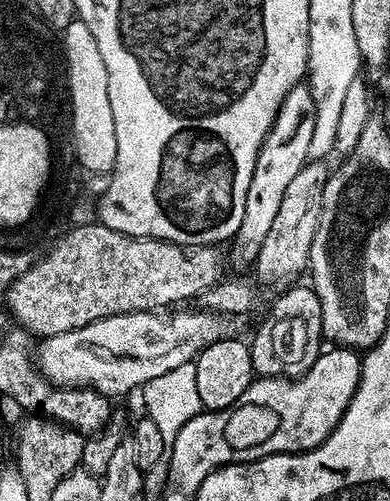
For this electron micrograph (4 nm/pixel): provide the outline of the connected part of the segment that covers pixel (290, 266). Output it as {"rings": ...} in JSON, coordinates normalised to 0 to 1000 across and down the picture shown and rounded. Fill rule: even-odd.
{"rings":[[[797,317],[774,331],[774,339],[764,339],[764,347],[754,347],[744,373],[733,377],[733,387],[723,395],[723,411],[713,411],[713,427],[672,483],[672,499],[651,529],[659,551],[654,557],[669,569],[674,569],[672,565],[736,569],[741,563],[756,561],[749,557],[769,541],[790,535],[795,491],[805,483],[805,467],[826,419],[831,373],[846,349],[846,335],[838,335],[836,329],[831,319]]]}

